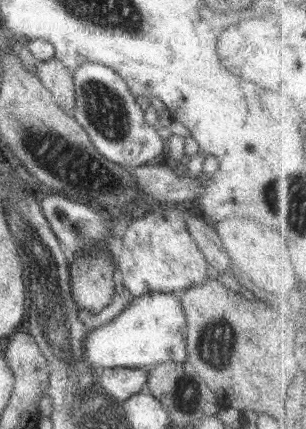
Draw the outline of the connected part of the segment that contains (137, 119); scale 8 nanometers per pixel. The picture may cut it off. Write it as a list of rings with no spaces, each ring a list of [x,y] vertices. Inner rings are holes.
[[[86,62],[78,67],[78,69],[74,69],[72,73],[76,95],[72,116],[78,124],[82,125],[92,144],[102,156],[105,156],[108,160],[114,162],[114,164],[119,164],[129,169],[142,167],[143,165],[164,159],[166,141],[158,135],[157,128],[154,125],[146,122],[144,111],[136,103],[135,96],[130,92],[127,83],[124,82],[124,79],[118,73],[110,70],[107,66],[95,62]]]

